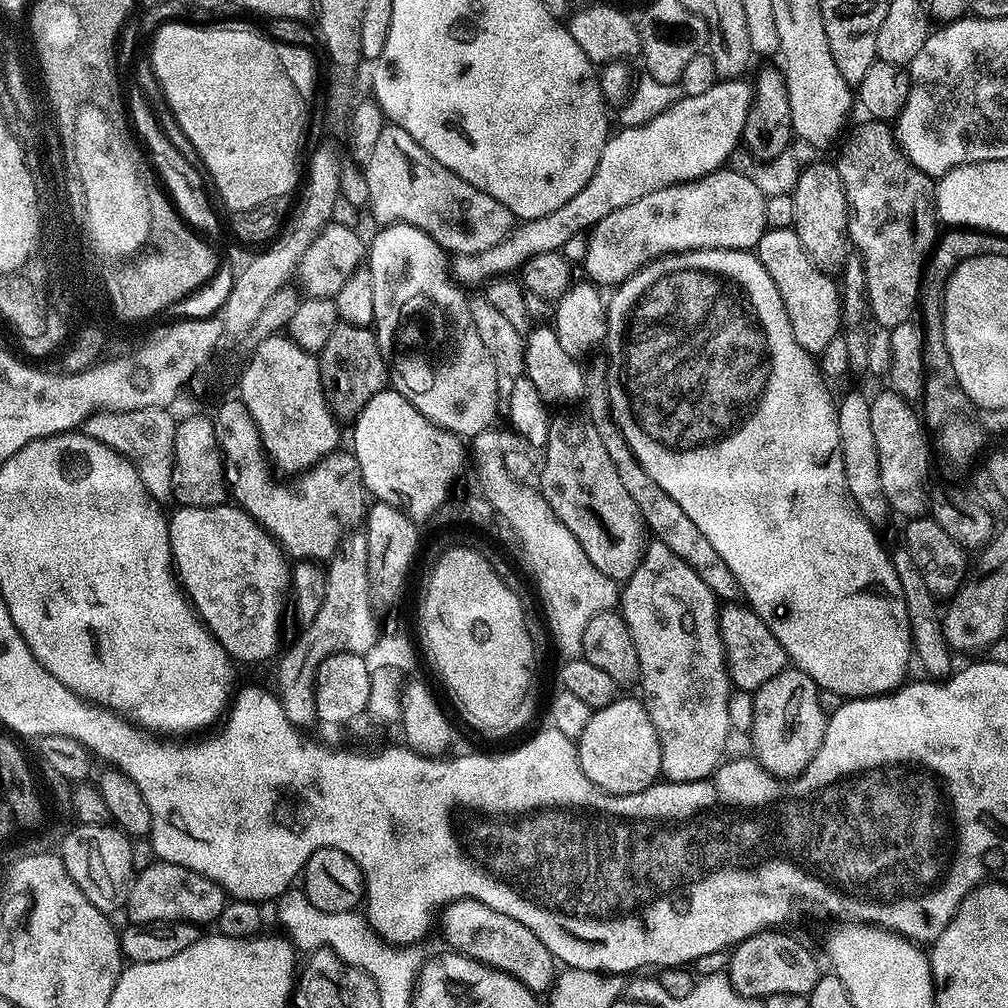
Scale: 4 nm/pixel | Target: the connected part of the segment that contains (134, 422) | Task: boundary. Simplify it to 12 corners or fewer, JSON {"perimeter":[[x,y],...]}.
{"perimeter":[[168,408],[96,412],[85,436],[122,454],[161,506],[173,503]]}

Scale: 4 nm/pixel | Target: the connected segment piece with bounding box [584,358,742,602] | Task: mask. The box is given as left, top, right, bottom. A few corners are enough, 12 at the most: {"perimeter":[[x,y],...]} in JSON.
{"perimeter":[[607,359],[587,365],[587,419],[645,529],[724,602],[742,593],[686,510],[642,470],[608,407]]}

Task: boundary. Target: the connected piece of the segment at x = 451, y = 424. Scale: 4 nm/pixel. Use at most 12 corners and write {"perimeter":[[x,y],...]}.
{"perimeter":[[409,224],[367,245],[391,387],[471,438],[497,368],[449,257]]}

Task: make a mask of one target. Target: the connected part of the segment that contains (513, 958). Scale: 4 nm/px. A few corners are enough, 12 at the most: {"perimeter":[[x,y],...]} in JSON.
{"perimeter":[[477,900],[443,909],[447,947],[544,994],[554,958]]}

